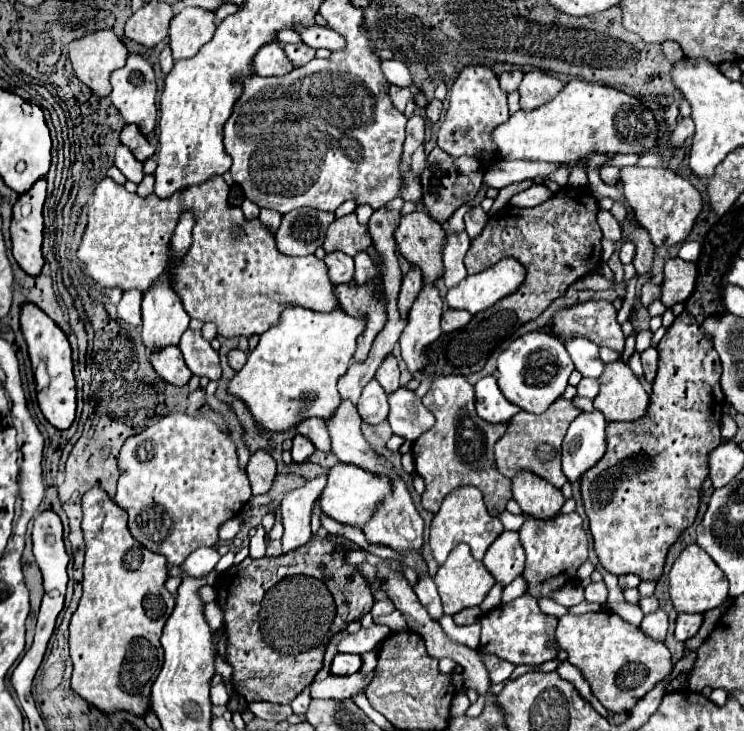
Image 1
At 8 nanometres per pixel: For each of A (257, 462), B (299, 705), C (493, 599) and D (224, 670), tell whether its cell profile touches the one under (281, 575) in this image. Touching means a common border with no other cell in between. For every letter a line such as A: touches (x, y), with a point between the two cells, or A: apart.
A: apart
B: touches (299, 693)
C: apart
D: touches (230, 665)

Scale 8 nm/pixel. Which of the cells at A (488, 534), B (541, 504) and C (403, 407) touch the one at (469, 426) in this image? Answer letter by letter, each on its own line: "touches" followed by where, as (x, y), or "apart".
A: touches (478, 489)
B: touches (510, 488)
C: touches (432, 415)

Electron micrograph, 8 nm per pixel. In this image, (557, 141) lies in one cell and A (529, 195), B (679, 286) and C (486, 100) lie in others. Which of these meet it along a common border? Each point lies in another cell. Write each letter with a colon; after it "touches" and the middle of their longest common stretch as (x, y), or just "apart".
A: apart
B: apart
C: touches (491, 133)

